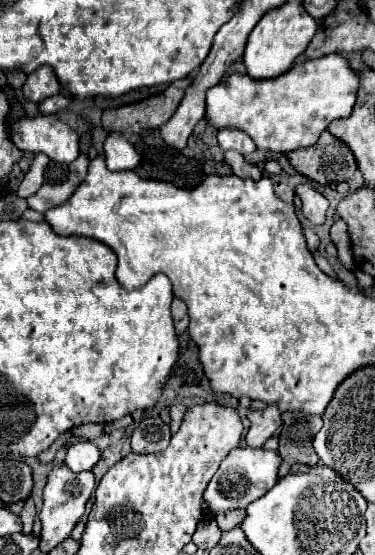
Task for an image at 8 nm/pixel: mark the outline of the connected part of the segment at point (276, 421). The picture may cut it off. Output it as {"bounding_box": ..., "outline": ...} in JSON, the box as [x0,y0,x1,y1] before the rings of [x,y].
{"bounding_box":[246,405,282,447],"outline":[[[268,405],[262,411],[250,409],[248,419],[250,419],[250,429],[246,433],[248,447],[262,447],[274,435],[274,431],[282,425],[280,411],[276,405]]]}

